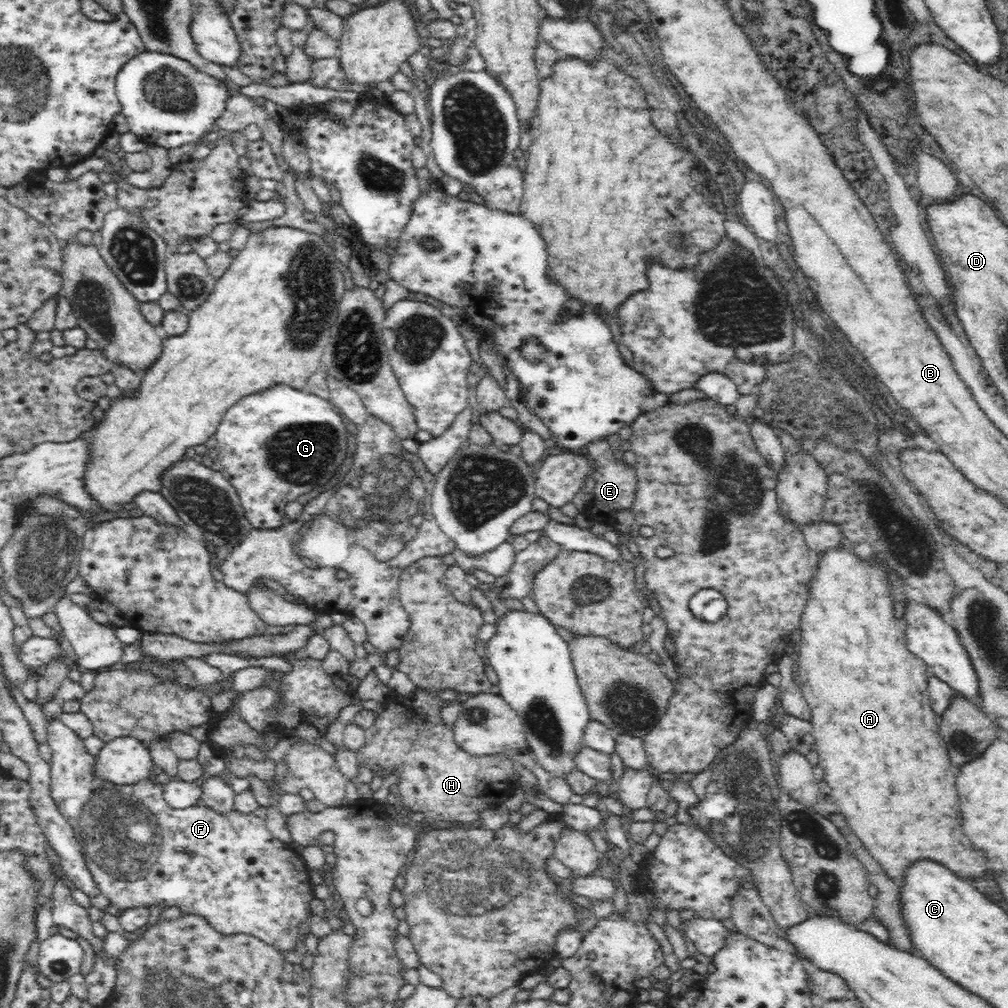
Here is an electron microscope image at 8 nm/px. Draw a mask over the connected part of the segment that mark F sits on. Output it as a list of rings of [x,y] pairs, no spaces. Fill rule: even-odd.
[[[58,718],[48,724],[46,743],[52,752],[51,761],[49,762],[51,768],[51,795],[60,812],[64,815],[64,818],[67,818],[78,837],[88,872],[92,873],[98,890],[106,898],[109,898],[114,905],[119,908],[180,908],[180,912],[184,915],[203,916],[214,929],[222,934],[255,936],[261,941],[271,944],[280,952],[290,953],[299,945],[298,942],[304,944],[305,938],[310,933],[310,925],[308,925],[308,920],[312,918],[310,902],[314,898],[310,872],[296,848],[291,848],[287,843],[274,838],[272,833],[268,831],[264,808],[258,808],[251,813],[241,813],[233,808],[225,815],[220,815],[204,805],[192,804],[188,808],[172,808],[163,797],[164,781],[162,779],[155,782],[145,779],[134,785],[116,785],[107,783],[103,779],[97,779],[93,772],[95,758],[86,751],[82,739]]]

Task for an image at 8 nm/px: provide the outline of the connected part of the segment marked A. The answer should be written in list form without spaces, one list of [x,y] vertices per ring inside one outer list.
[[[838,546],[838,548],[828,548],[818,556],[818,564],[816,564],[815,574],[812,576],[812,588],[808,592],[808,608],[804,608],[804,616],[800,622],[802,628],[802,642],[800,642],[800,654],[796,660],[796,676],[793,680],[800,686],[804,698],[810,702],[812,708],[812,724],[814,724],[814,738],[816,738],[816,750],[818,750],[818,758],[820,758],[820,768],[824,771],[823,781],[826,780],[832,788],[832,800],[840,812],[846,816],[850,828],[854,830],[854,834],[864,842],[864,850],[872,854],[874,860],[878,860],[878,864],[885,870],[885,874],[894,879],[899,885],[900,878],[904,876],[904,870],[920,860],[934,860],[944,864],[946,868],[950,868],[952,872],[956,872],[962,878],[972,878],[972,876],[982,876],[986,870],[986,860],[984,854],[976,848],[972,848],[970,840],[964,836],[962,832],[962,818],[960,818],[960,810],[958,810],[958,792],[954,786],[954,766],[948,758],[948,750],[944,746],[944,740],[938,732],[938,722],[941,721],[941,715],[934,714],[930,708],[930,700],[926,696],[926,670],[924,661],[916,656],[912,656],[906,650],[904,644],[904,636],[900,636],[900,620],[896,620],[894,613],[894,600],[890,594],[890,584],[888,584],[888,574],[882,568],[878,568],[872,562],[860,560],[854,554],[848,554],[846,548]]]

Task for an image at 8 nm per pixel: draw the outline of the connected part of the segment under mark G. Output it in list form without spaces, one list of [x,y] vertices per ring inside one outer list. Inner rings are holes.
[[[276,384],[235,402],[220,420],[215,449],[218,450],[217,460],[222,465],[221,473],[237,490],[244,514],[253,528],[280,528],[288,502],[326,484],[346,458],[349,433],[342,416],[332,408],[329,400],[306,389]]]

